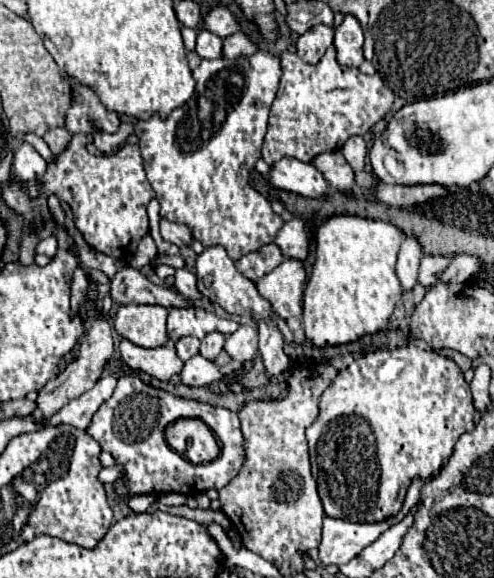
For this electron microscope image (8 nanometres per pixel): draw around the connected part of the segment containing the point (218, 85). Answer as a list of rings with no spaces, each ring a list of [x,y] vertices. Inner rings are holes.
[[[258,51],[252,57],[242,59],[204,59],[194,69],[196,97],[174,109],[164,121],[158,115],[152,115],[146,121],[134,121],[134,135],[138,137],[138,145],[142,149],[146,175],[160,201],[160,219],[188,225],[204,247],[222,245],[234,261],[246,253],[258,251],[262,245],[272,243],[284,225],[282,217],[272,211],[270,201],[248,183],[248,173],[260,159],[268,113],[278,91],[280,75],[280,59],[266,51]],[[256,99],[262,101],[262,107],[256,107]]]

